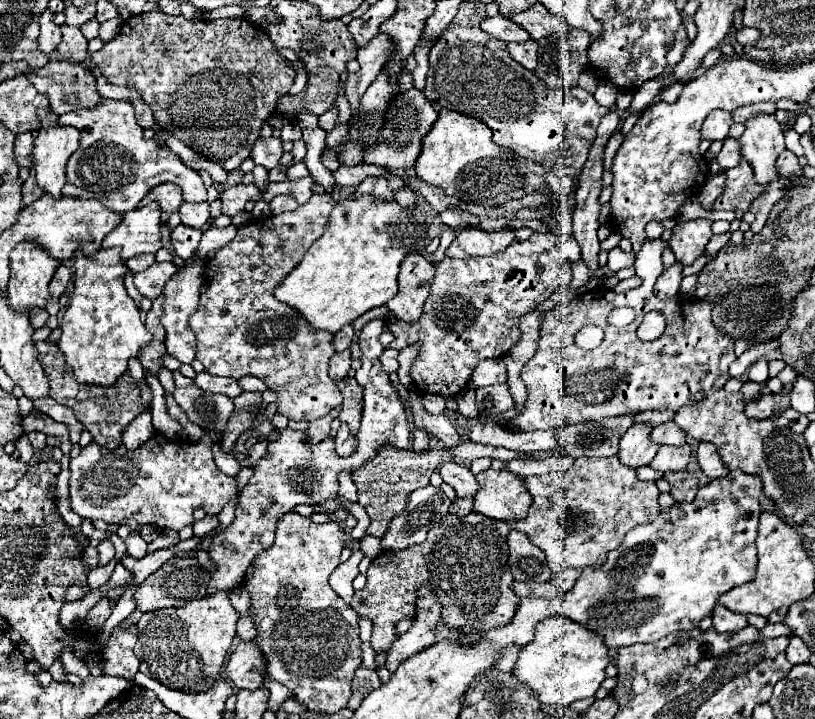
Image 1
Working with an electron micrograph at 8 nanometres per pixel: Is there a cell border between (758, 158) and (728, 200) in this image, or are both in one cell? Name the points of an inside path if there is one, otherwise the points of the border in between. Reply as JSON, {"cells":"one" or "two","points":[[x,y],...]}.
{"cells":"two","points":[[742,157],[749,161],[749,164],[753,167],[756,181],[765,188]]}

